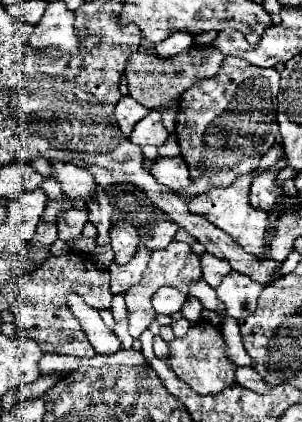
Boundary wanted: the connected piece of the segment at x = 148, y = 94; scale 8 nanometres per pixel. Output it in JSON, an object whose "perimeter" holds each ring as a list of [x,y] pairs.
{"perimeter":[[[194,46],[174,58],[160,58],[152,50],[140,50],[128,58],[124,76],[128,82],[128,92],[136,102],[140,102],[148,110],[162,112],[174,104],[178,104],[180,96],[190,88],[190,84],[212,76],[218,66],[220,66],[220,62],[216,62],[216,58],[204,56]]]}

